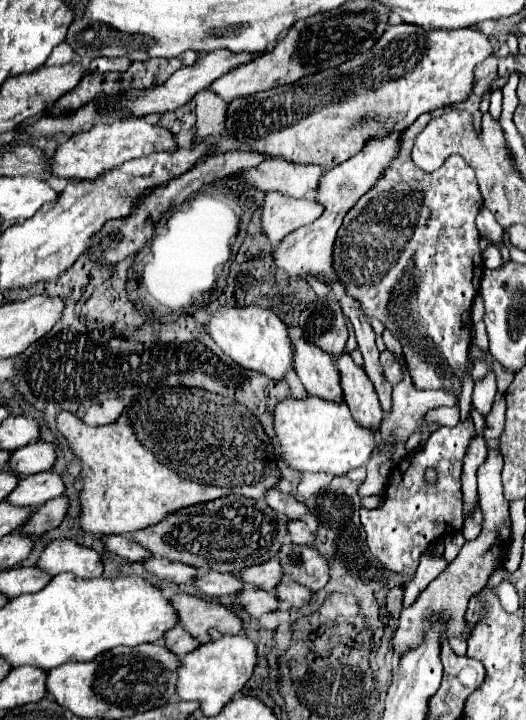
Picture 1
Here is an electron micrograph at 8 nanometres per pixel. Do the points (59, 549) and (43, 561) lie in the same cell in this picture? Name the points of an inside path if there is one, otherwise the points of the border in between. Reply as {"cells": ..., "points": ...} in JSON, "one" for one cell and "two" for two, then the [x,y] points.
{"cells":"one","points":[[51,556]]}

